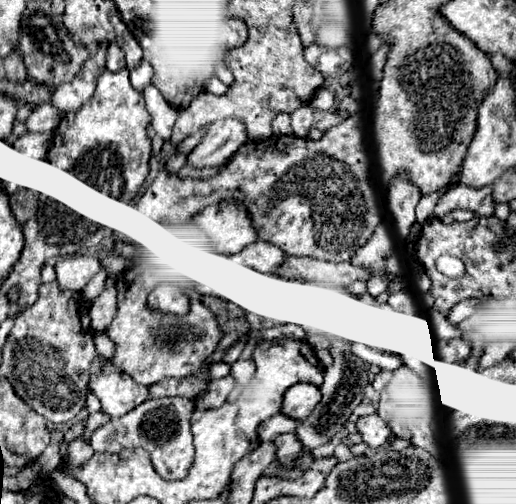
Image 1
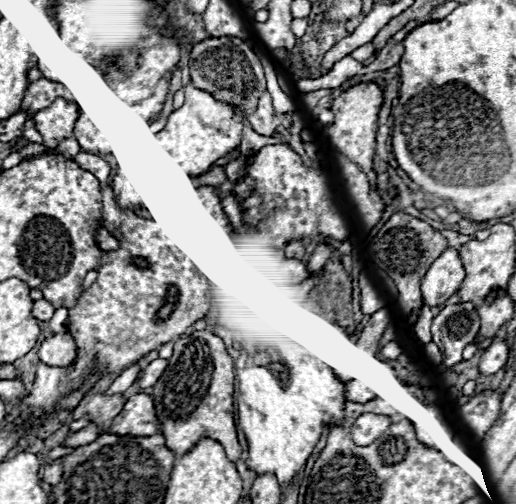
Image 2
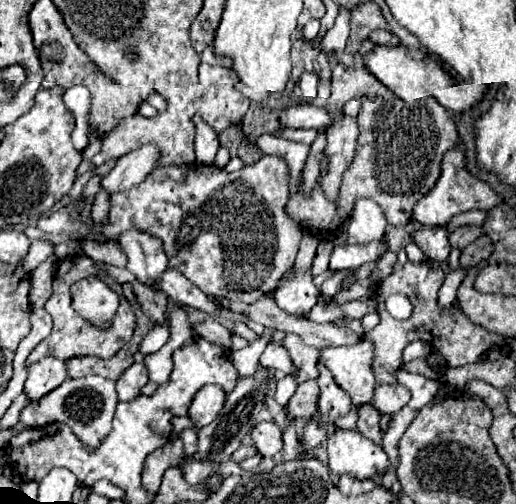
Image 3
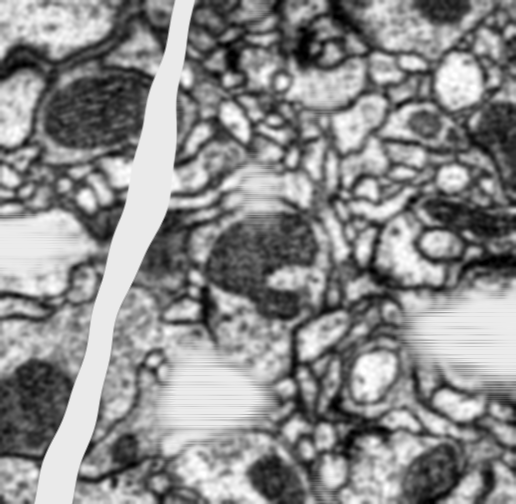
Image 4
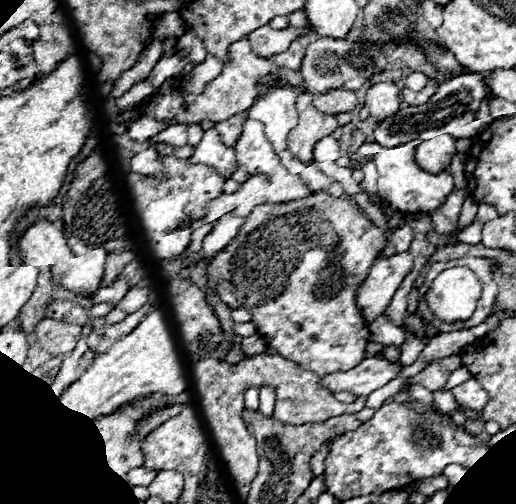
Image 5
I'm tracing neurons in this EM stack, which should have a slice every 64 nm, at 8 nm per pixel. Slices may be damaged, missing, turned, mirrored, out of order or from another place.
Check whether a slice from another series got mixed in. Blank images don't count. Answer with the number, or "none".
2

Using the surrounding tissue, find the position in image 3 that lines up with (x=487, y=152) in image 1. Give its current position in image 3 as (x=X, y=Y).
(x=446, y=196)

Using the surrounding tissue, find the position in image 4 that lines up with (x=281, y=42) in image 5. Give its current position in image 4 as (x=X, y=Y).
(x=400, y=79)

